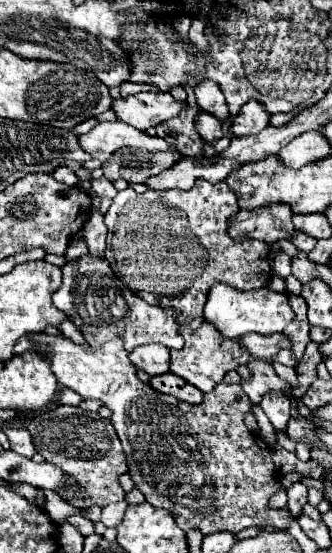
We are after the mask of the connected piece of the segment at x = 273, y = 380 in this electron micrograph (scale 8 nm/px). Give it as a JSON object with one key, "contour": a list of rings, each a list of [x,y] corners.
{"contour":[[[250,360],[248,368],[252,372],[252,378],[242,380],[242,390],[254,404],[258,404],[266,392],[290,389],[289,384],[278,378],[271,363],[264,360]]]}

